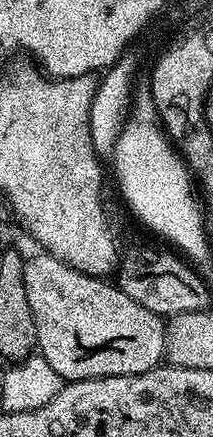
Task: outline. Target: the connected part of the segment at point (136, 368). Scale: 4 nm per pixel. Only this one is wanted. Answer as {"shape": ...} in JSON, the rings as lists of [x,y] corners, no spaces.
{"shape":[[[37,254],[26,259],[24,289],[28,293],[28,305],[32,309],[38,334],[37,350],[46,358],[48,365],[56,369],[63,381],[103,379],[113,375],[139,375],[151,371],[163,362],[168,330],[163,316],[144,309],[144,305],[132,301],[128,293],[124,293],[105,278],[86,275],[83,271],[69,267],[55,255]]]}

